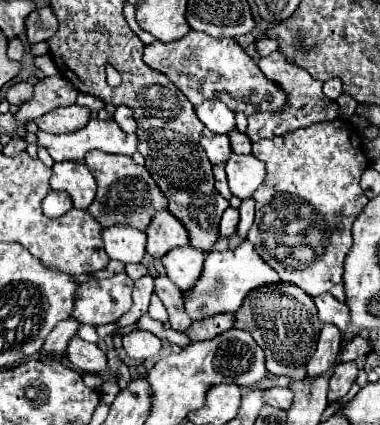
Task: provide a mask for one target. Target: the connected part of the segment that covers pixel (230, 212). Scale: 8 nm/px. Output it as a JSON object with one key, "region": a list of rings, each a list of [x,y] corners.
{"region":[[[229,207],[225,213],[223,213],[223,219],[221,219],[221,227],[219,227],[219,233],[221,237],[229,237],[237,231],[237,223],[239,223],[239,211]]]}

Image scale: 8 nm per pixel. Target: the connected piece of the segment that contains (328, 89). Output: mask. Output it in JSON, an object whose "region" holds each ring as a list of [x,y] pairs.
{"region":[[[331,79],[327,83],[323,83],[323,95],[331,101],[335,101],[341,95],[341,81],[339,79]]]}

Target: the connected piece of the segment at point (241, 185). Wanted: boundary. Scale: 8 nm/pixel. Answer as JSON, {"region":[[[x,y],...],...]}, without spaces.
{"region":[[[231,155],[227,159],[229,189],[235,197],[247,199],[265,179],[265,163],[253,155]]]}

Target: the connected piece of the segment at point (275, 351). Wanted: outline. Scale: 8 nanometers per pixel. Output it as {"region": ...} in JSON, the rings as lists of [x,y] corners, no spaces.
{"region":[[[289,283],[265,285],[263,289],[255,289],[245,297],[245,303],[235,317],[235,327],[249,331],[263,349],[269,373],[285,375],[289,379],[303,379],[307,375],[307,363],[315,353],[321,331],[315,303],[307,293]]]}

